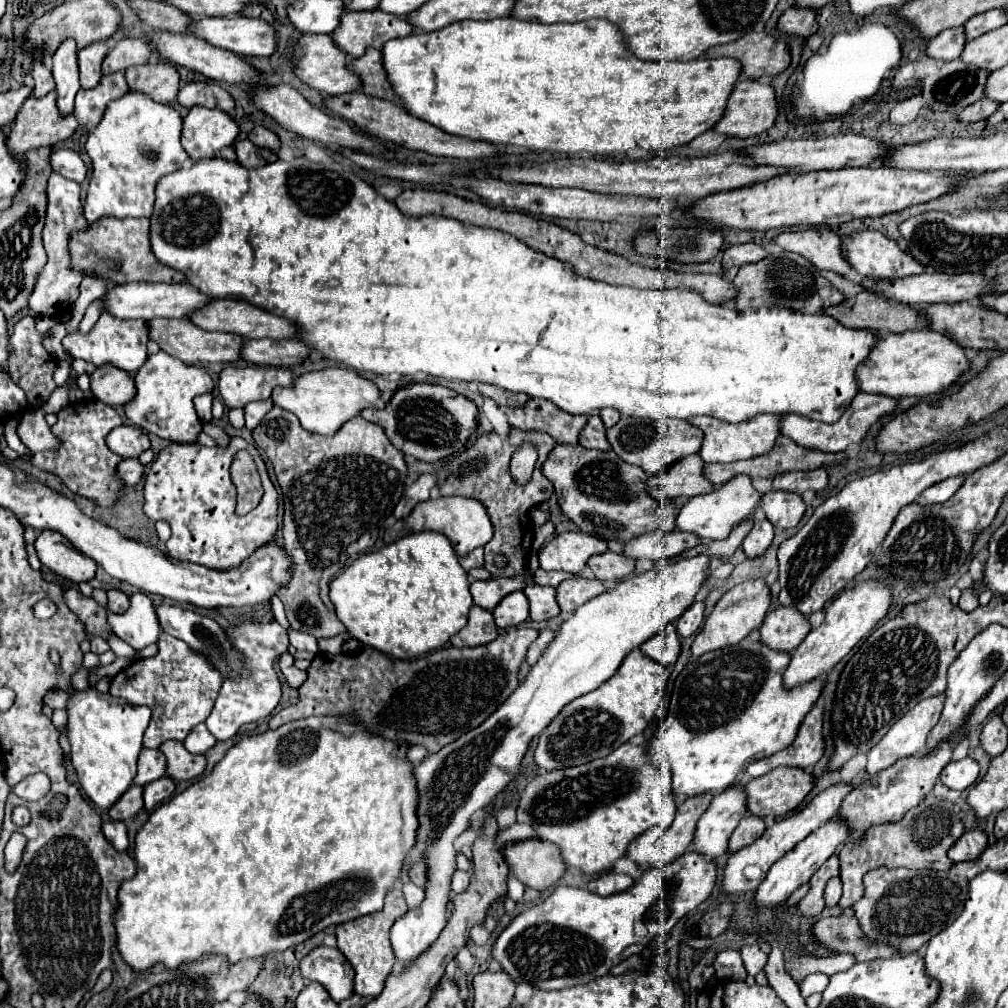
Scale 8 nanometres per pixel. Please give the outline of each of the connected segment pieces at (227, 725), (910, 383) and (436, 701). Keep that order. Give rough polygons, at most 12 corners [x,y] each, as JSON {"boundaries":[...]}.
{"boundaries":[[[277,621],[227,635],[251,677],[223,681],[205,721],[217,741],[277,707],[273,663],[289,647]],[[935,331],[879,337],[859,389],[929,397],[971,369]],[[513,627],[411,661],[319,653],[269,727],[321,717],[435,753],[519,683]]]}

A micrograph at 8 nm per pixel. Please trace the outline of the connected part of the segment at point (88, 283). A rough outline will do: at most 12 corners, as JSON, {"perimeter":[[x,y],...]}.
{"perimeter":[[83,277],[67,333],[77,331],[87,305],[107,291],[109,283]]}

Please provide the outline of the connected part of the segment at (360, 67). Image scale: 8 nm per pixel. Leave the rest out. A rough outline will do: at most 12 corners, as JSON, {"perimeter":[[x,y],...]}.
{"perimeter":[[367,49],[347,65],[361,91],[397,101],[387,81],[381,51]]}

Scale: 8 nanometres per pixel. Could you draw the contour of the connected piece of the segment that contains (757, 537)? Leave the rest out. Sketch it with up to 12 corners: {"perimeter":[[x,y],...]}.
{"perimeter":[[757,519],[743,541],[749,559],[761,557],[773,541],[773,525]]}

